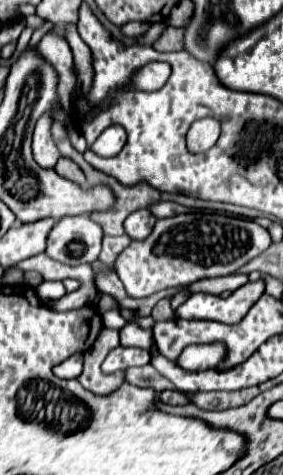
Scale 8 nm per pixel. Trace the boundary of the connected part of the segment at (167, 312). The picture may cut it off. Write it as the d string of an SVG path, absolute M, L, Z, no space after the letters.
M169 298L159 300L159 302L157 302L157 306L153 308L151 316L153 316L153 320L171 320L171 318L175 318L173 308L169 306Z

